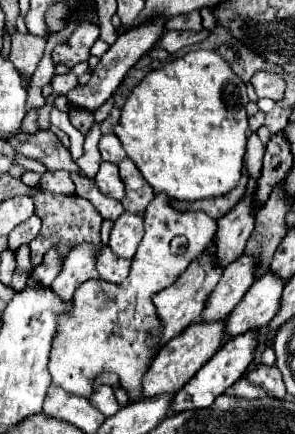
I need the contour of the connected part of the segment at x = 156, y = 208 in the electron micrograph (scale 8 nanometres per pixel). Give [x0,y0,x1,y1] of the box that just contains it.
[49,194,217,402]

